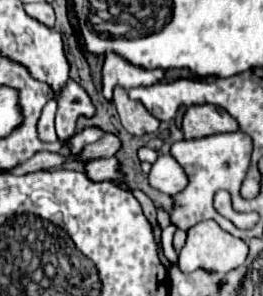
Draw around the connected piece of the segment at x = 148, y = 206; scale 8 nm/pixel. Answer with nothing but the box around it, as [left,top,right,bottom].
[132,190,156,226]

